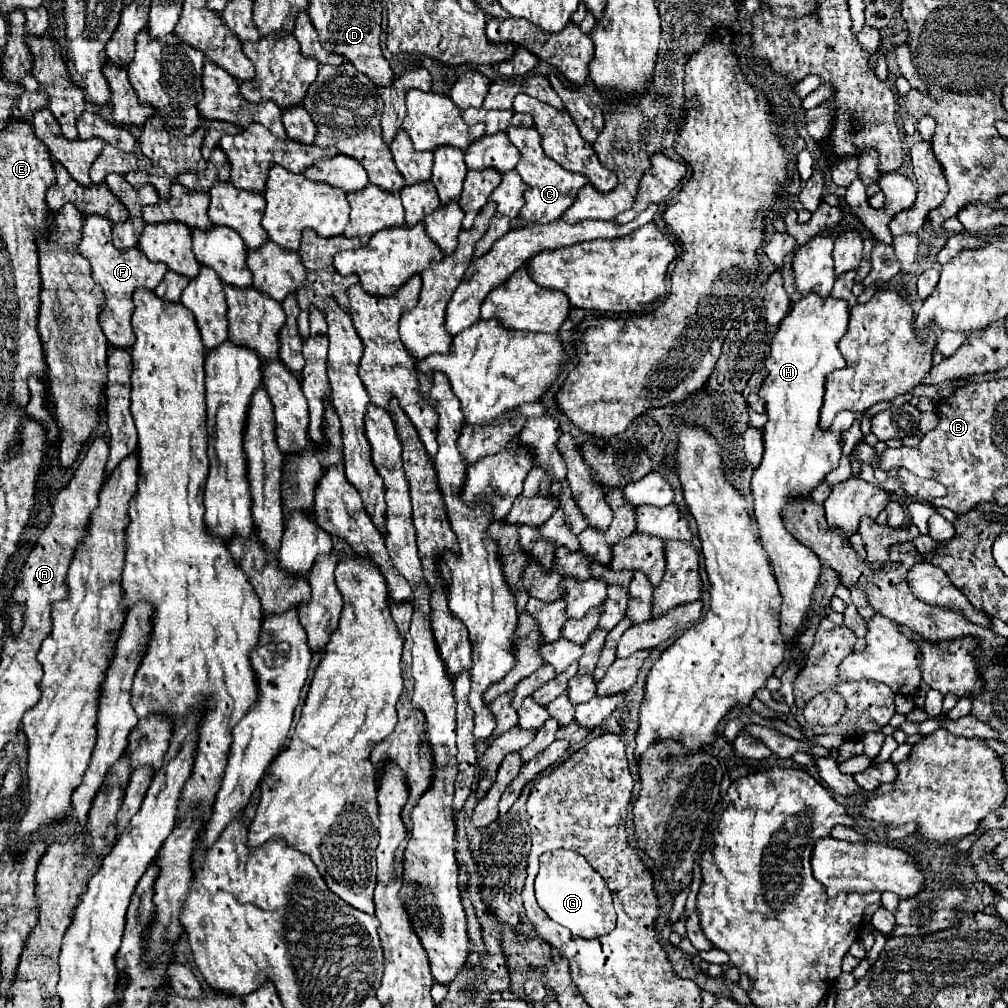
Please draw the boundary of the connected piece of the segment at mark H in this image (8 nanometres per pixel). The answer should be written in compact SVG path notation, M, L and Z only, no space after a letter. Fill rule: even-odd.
M810 294L802 298L790 314L780 322L778 332L772 338L770 356L766 358L768 376L762 382L760 398L766 400L768 422L764 426L764 458L754 472L754 514L760 526L760 542L776 572L782 608L780 608L780 632L784 638L794 638L806 618L812 604L812 592L820 576L818 556L802 546L790 532L786 532L780 510L796 500L810 496L812 488L838 466L842 456L840 434L830 434L820 428L820 408L824 396L824 380L836 370L844 368L844 358L838 350L838 340L846 334L848 304L828 296L826 300Z

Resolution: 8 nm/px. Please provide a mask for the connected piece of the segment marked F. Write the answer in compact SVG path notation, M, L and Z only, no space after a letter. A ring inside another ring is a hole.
M88 216L84 218L82 224L82 242L80 242L80 252L84 258L90 260L92 264L92 272L94 272L94 280L102 286L104 296L106 296L106 308L100 316L100 324L102 330L108 338L108 344L112 348L126 348L130 350L134 344L134 332L132 332L132 312L134 312L134 302L132 302L132 294L140 288L146 290L154 290L154 286L160 284L160 280L166 274L166 264L162 262L150 262L146 260L146 256L142 256L140 250L132 248L126 252L120 252L118 248L114 248L112 244L112 234L110 234L110 222L102 216Z

